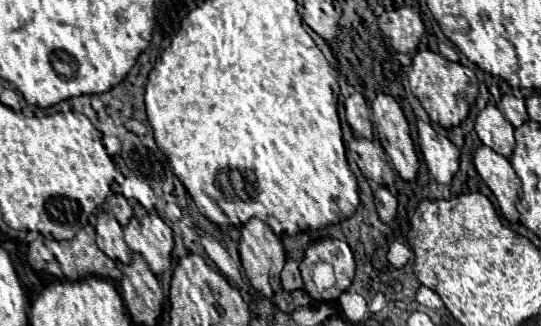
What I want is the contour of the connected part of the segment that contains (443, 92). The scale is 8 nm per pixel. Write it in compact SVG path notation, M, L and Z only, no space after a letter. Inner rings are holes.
M423 50L413 56L413 64L409 68L409 84L411 92L417 96L417 100L429 114L431 122L443 128L459 126L467 118L469 108L475 104L475 98L479 94L477 76L469 68L457 62L449 62L441 54L435 54L431 50Z

